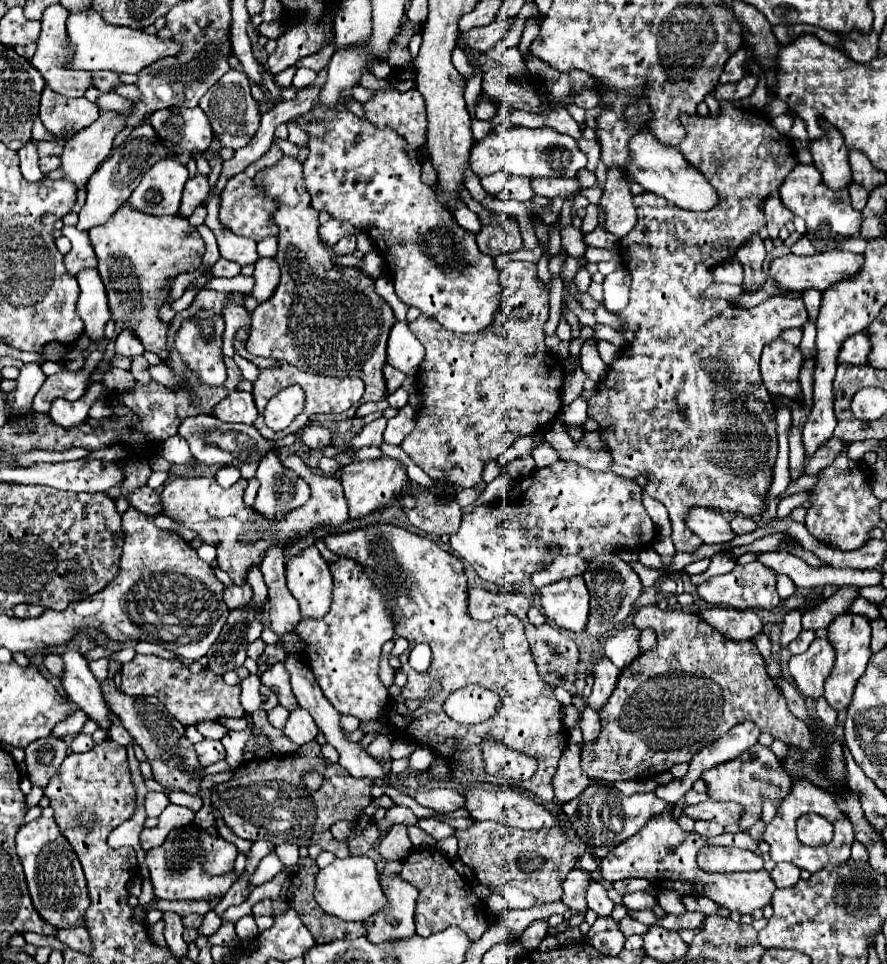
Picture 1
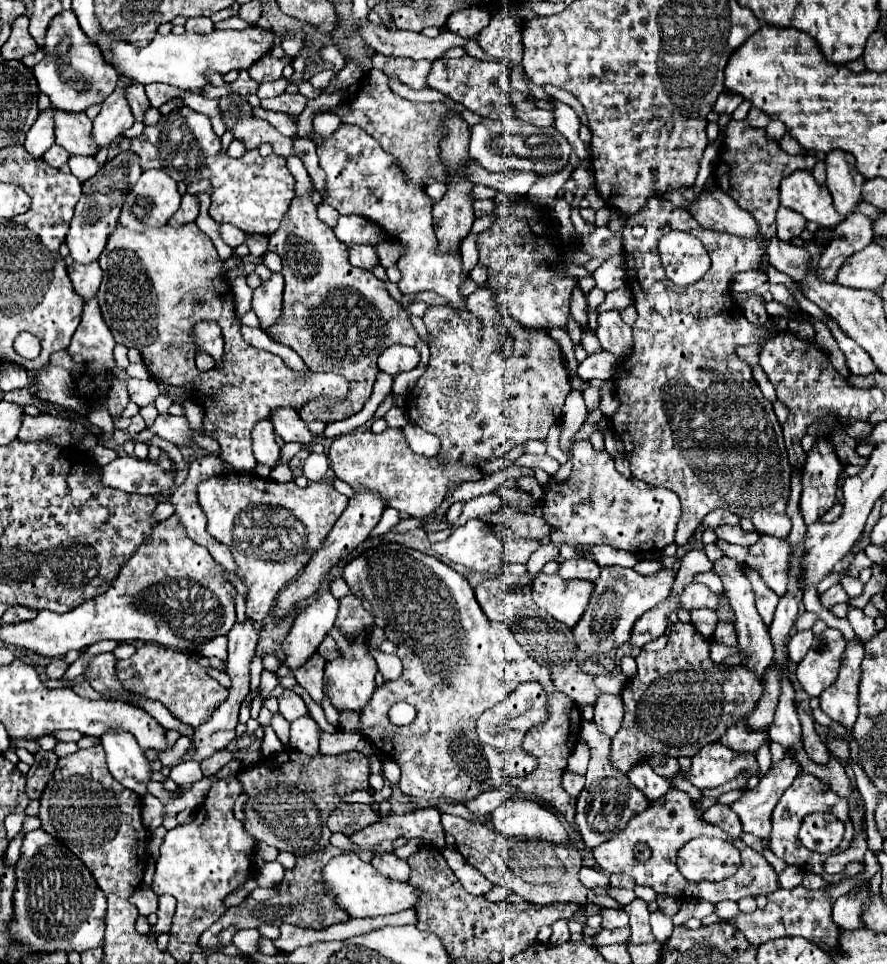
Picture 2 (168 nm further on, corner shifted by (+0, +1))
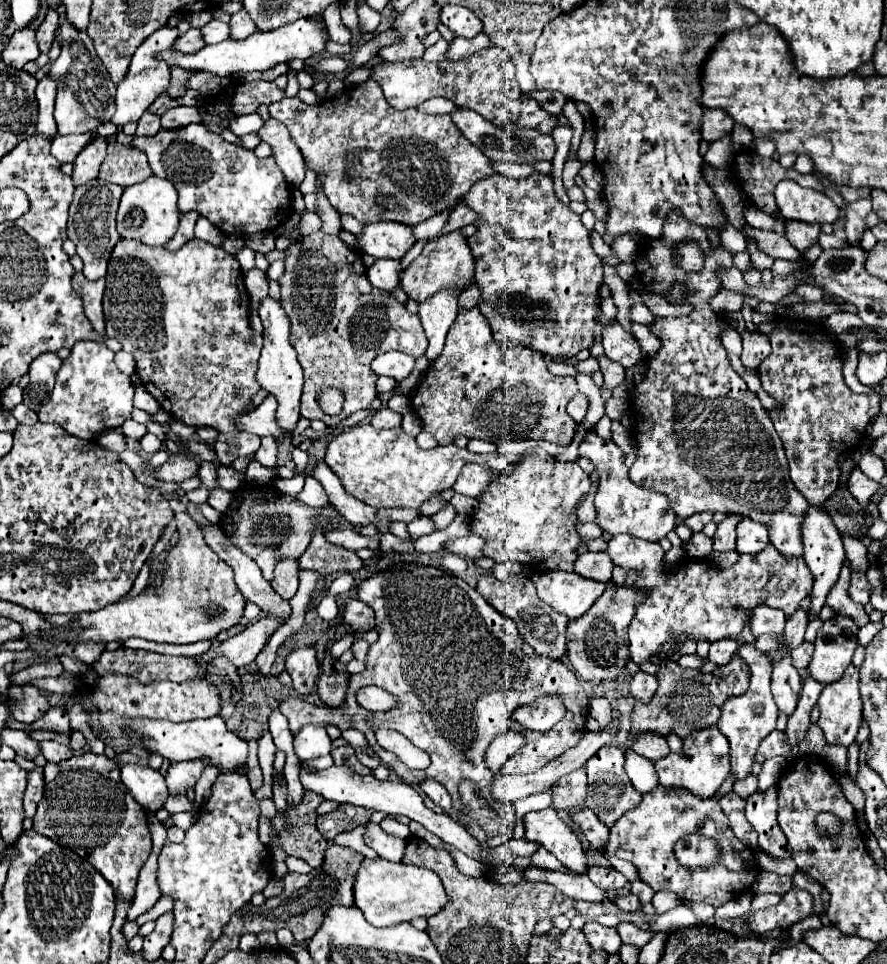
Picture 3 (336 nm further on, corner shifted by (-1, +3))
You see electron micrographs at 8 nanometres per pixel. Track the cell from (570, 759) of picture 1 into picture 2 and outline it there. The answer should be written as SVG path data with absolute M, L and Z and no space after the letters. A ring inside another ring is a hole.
M564 772L564 776L562 776L562 786L564 786L564 790L566 790L570 796L578 796L578 794L582 792L582 788L584 788L584 776Z

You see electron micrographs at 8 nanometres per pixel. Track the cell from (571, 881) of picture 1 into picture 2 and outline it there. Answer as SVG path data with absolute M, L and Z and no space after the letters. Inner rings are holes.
M582 868L580 870L580 882L586 886L586 888L596 888L596 886L610 886L610 880L604 872L600 870L594 870L594 868Z

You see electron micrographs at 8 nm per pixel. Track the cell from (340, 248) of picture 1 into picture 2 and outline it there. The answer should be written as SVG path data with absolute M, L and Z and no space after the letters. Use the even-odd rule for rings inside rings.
M350 246L350 264L372 270L378 264L378 254L372 246Z

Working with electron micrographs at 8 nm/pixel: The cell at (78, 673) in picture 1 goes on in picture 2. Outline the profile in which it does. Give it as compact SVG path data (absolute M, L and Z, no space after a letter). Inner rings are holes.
M110 730L102 736L102 746L108 758L108 770L122 786L134 790L142 798L148 794L150 782L150 762L144 756L144 750L138 746L132 734Z

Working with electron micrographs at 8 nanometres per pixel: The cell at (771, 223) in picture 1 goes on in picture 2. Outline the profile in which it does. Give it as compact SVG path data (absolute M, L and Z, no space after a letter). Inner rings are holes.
M780 208L776 224L778 224L778 238L792 240L792 238L798 238L806 228L806 218L802 218L800 214L794 214L794 210Z

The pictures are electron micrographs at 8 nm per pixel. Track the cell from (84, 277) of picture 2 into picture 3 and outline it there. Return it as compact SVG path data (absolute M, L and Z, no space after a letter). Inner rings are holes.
M75 272L73 274L73 288L83 298L85 316L89 318L93 330L99 332L101 336L105 336L105 322L103 322L103 312L101 312L101 298L103 298L103 288L105 288L105 278L87 280L83 276L83 272Z

